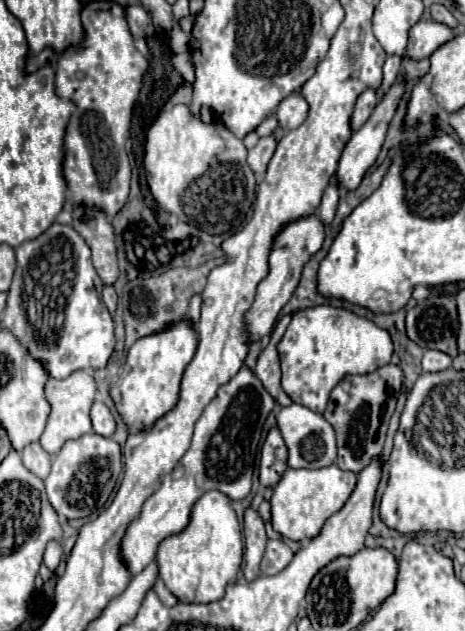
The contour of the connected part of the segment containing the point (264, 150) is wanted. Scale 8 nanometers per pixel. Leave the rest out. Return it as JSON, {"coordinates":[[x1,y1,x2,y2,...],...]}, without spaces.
{"coordinates":[[264,136,258,140,254,148,248,150,248,164,256,174,256,180,264,180,264,168,268,168,268,160,272,158,276,150,276,138,274,136]]}

